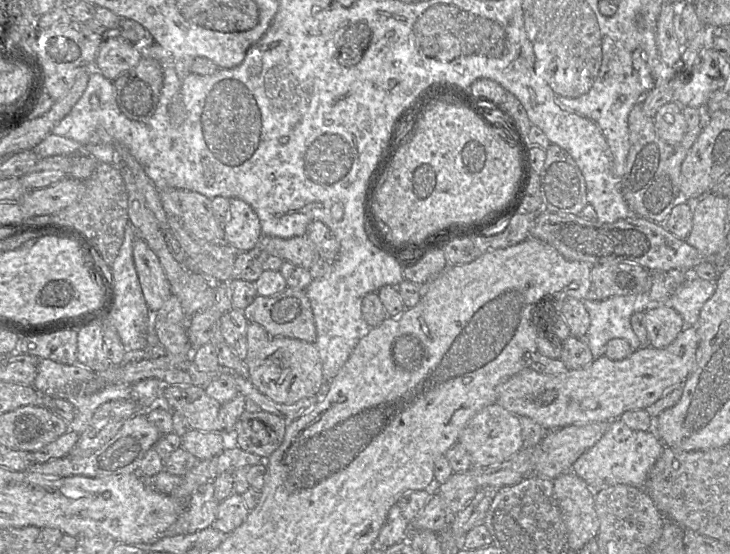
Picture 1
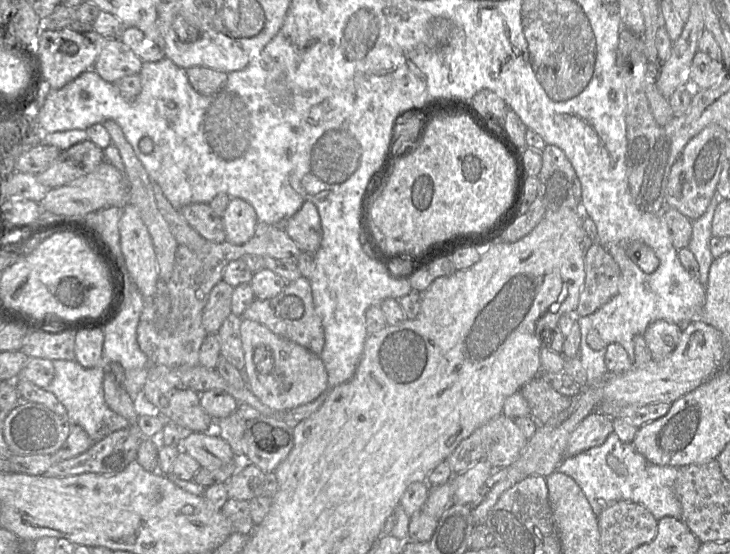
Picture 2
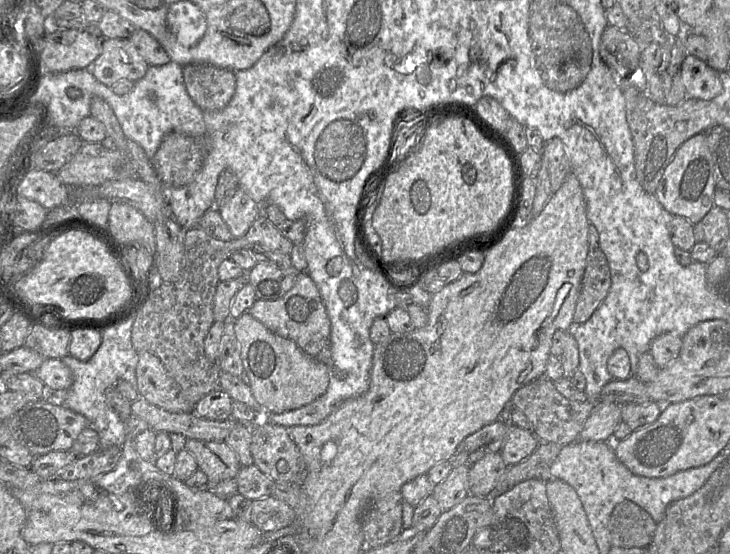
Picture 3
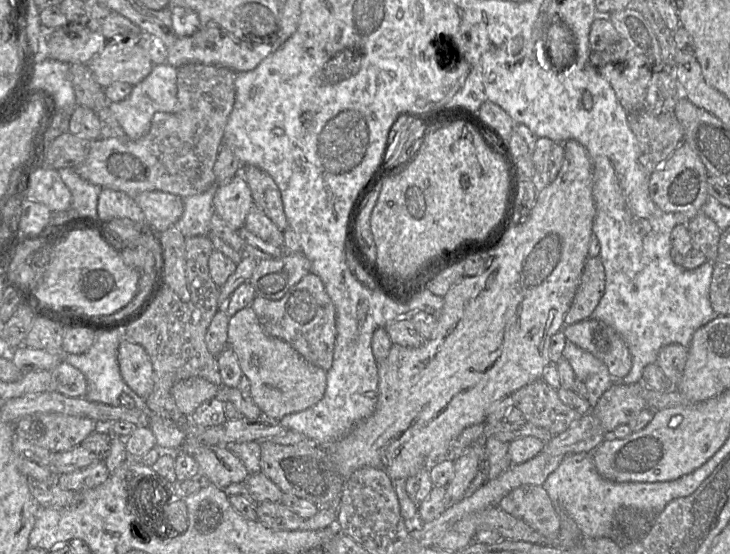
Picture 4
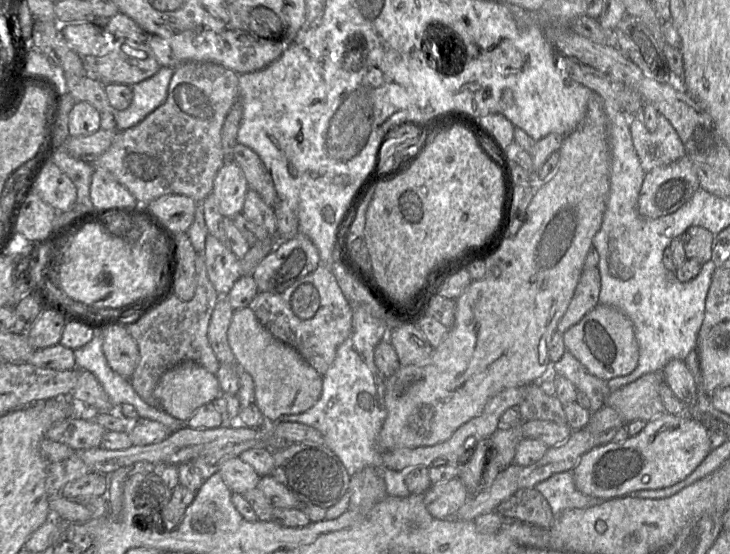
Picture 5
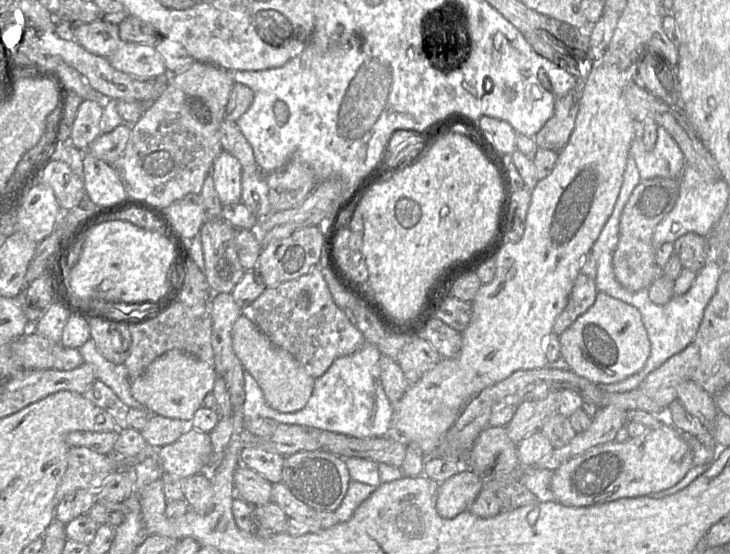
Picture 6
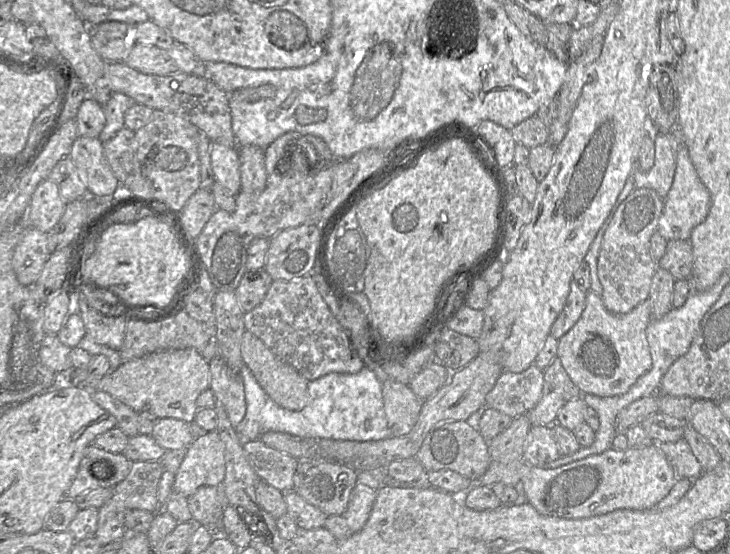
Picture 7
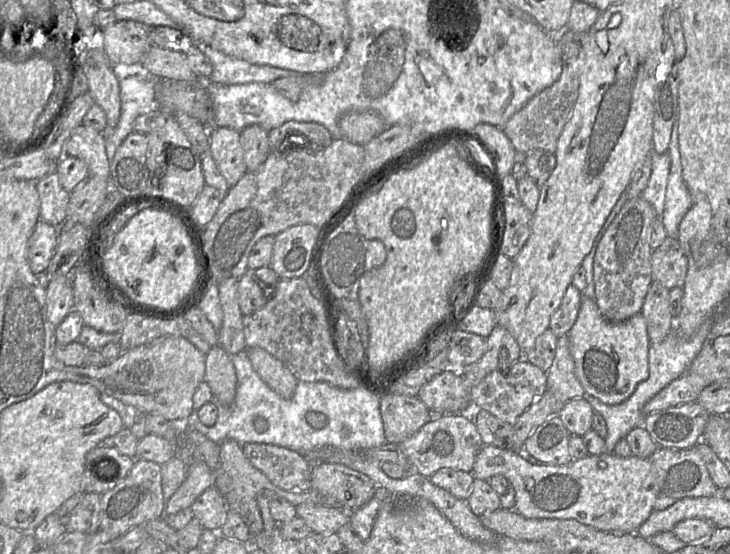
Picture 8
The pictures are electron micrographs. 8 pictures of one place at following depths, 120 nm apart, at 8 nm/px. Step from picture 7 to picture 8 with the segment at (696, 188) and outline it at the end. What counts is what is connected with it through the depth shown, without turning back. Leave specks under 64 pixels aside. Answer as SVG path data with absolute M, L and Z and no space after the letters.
M677 120L673 123L667 152L670 156L671 165L665 194L664 210L660 219L665 228L666 235L677 239L679 224L692 204L690 193L682 177Z

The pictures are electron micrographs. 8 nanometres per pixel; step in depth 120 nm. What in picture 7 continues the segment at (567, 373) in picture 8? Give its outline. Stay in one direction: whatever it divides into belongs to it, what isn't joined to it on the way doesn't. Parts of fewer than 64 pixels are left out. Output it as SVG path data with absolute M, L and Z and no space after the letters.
M556 356L544 370L542 397L536 407L525 415L532 426L551 426L558 411L570 400L582 397L582 392L572 382L562 362Z

